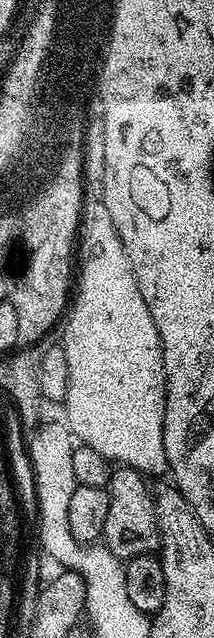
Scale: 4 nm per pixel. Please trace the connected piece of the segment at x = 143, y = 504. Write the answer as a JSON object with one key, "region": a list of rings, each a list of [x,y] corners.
{"region":[[[125,467],[115,468],[110,475],[108,519],[104,519],[102,537],[105,546],[121,559],[154,553],[160,545],[154,498],[151,486],[146,486],[146,481],[147,478],[138,470]]]}

